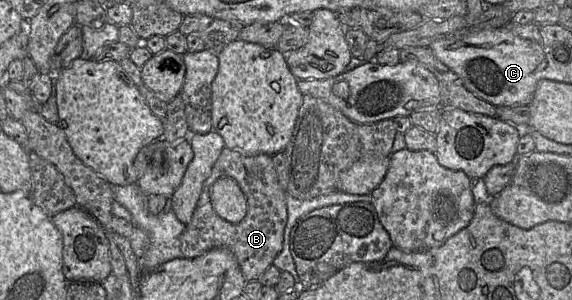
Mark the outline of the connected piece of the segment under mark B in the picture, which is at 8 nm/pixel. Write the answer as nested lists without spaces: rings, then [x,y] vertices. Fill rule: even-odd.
[[[224,147],[211,174],[203,183],[192,218],[180,236],[180,251],[183,258],[190,259],[215,248],[228,249],[235,256],[245,280],[257,281],[282,250],[286,221],[285,191],[279,184],[272,156],[245,156]],[[221,177],[234,179],[246,197],[247,213],[237,224],[229,223],[218,216],[211,204],[210,187]]]

